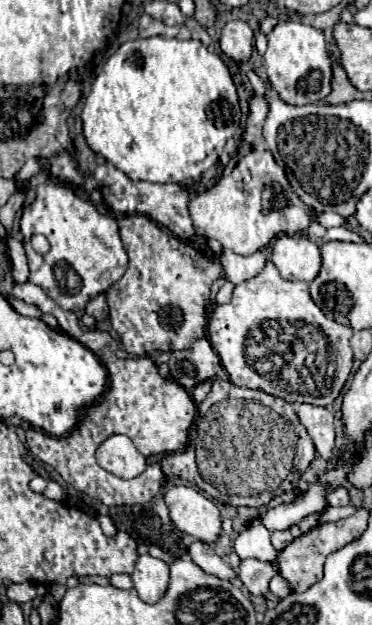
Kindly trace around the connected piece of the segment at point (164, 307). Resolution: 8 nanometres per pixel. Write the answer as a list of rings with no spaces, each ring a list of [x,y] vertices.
[[[128,215],[118,221],[118,227],[128,253],[128,269],[106,295],[110,323],[124,351],[142,357],[152,351],[192,349],[192,343],[204,335],[210,287],[224,275],[222,263],[182,243],[146,215]]]

